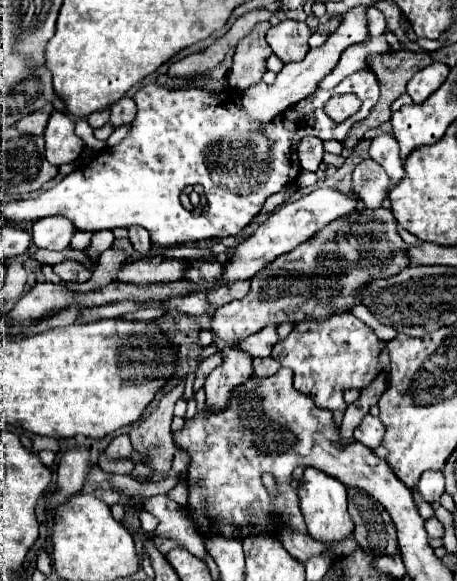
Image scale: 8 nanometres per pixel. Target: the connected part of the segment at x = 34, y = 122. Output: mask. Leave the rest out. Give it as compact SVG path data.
M48 102L42 110L38 110L34 114L28 114L26 118L22 118L16 124L16 128L20 132L24 132L24 134L36 134L36 136L40 136L46 130L46 124L48 124L48 118L50 118L52 110L54 110L54 106L52 106L52 102Z

